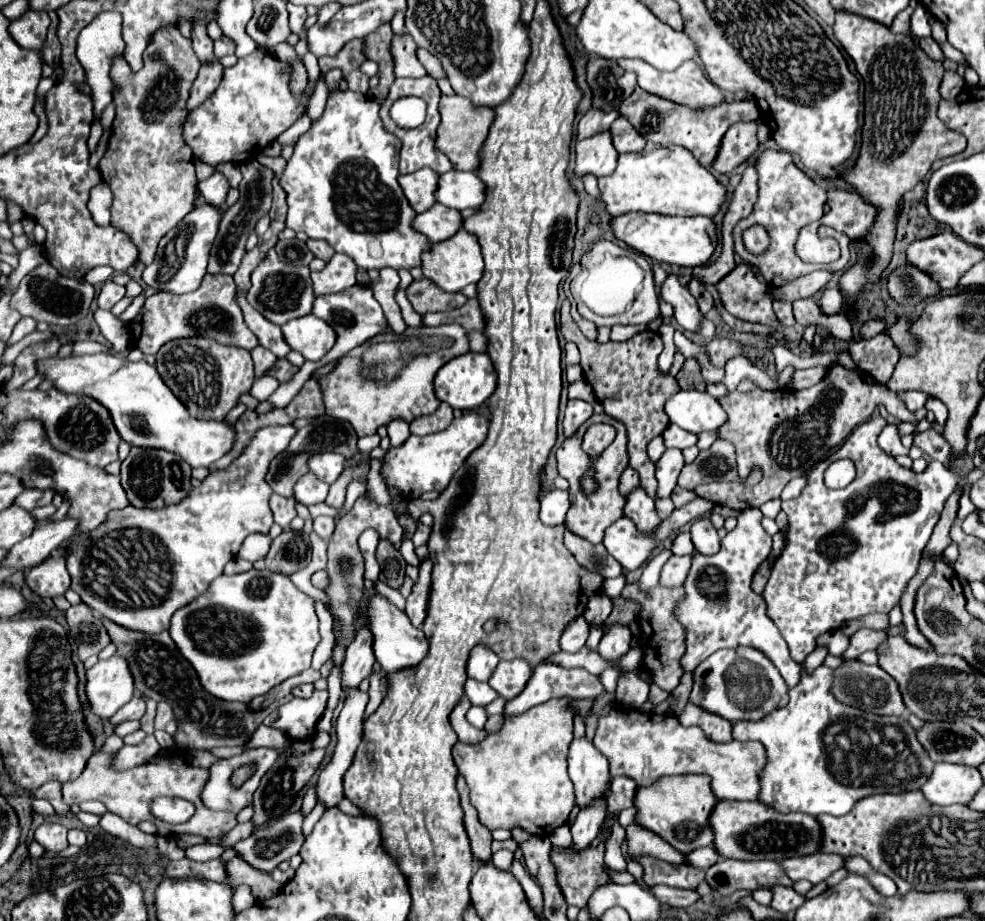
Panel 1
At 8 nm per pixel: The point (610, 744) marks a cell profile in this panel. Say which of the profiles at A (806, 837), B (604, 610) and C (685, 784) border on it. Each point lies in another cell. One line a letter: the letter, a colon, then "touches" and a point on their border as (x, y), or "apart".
A: touches (737, 800)
B: apart
C: touches (684, 774)

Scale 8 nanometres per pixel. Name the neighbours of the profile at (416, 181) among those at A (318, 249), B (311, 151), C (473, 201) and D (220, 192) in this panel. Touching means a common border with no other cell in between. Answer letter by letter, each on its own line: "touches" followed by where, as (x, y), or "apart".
A: apart
B: touches (405, 195)
C: touches (435, 189)
D: apart

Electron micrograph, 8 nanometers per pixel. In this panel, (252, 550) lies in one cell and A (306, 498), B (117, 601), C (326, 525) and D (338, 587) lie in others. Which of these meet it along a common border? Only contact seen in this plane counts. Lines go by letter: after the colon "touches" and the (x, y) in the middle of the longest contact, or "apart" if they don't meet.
A: apart
B: touches (246, 538)
C: apart
D: apart

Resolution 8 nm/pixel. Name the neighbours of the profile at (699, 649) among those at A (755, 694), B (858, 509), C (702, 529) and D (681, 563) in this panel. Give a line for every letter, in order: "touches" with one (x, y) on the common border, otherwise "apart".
A: touches (752, 647)
B: touches (779, 632)
C: touches (713, 553)
D: touches (689, 569)

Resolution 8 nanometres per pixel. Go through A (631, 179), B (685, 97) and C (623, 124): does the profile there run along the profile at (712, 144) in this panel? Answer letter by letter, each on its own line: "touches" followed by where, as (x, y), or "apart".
A: touches (686, 149)
B: touches (676, 102)
C: touches (634, 126)

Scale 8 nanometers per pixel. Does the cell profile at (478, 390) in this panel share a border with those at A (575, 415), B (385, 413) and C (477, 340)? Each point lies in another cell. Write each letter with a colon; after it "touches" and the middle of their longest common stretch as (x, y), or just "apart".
A: apart
B: touches (438, 370)
C: touches (477, 351)

